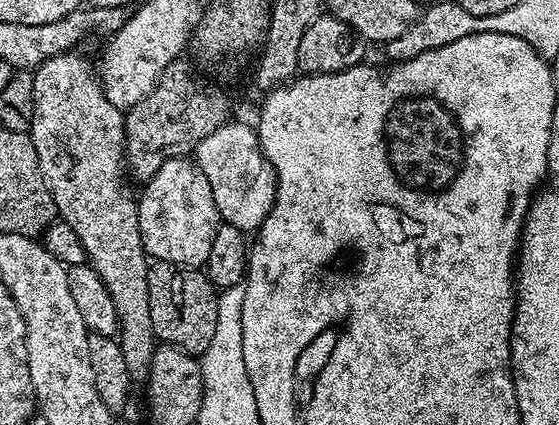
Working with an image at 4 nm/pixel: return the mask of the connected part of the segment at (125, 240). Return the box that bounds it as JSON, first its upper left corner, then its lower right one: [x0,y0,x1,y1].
[29,52,156,379]

